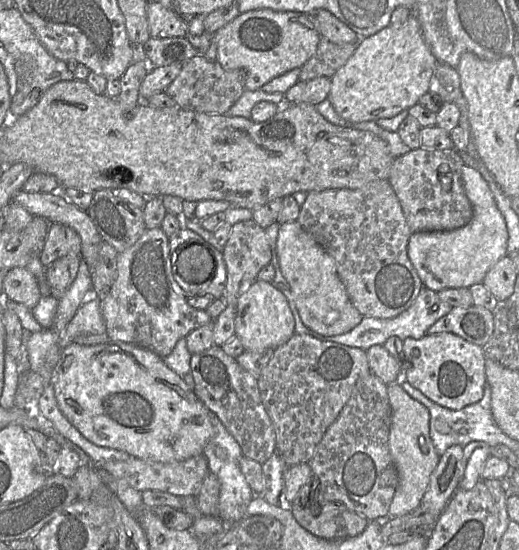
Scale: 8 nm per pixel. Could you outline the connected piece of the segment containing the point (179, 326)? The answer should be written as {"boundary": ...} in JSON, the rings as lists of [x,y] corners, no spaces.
{"boundary":[[[146,228],[137,242],[117,256],[117,275],[109,292],[100,299],[100,307],[110,340],[131,343],[153,351],[162,358],[168,356],[177,341],[194,329],[213,319],[204,309],[195,309],[187,302],[185,291],[179,286],[172,273],[169,237],[160,228]]]}

